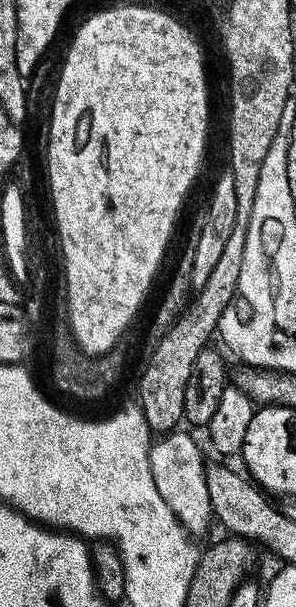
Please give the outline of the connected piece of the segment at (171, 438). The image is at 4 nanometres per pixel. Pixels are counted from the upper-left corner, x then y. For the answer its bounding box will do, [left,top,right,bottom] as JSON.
[150,431,212,535]

